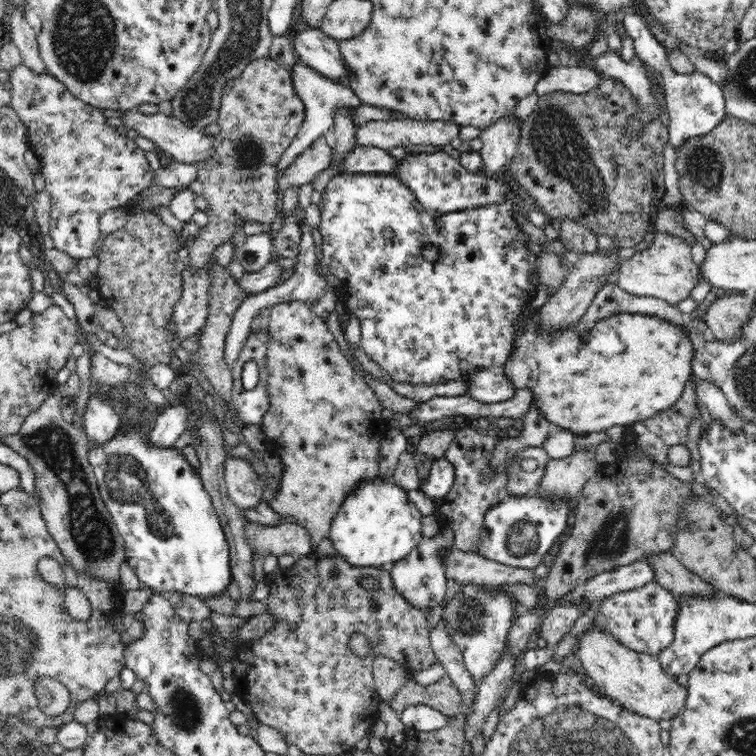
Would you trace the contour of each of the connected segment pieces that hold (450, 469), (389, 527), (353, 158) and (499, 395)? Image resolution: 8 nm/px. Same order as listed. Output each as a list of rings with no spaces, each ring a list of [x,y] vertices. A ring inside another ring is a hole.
[[[442,457],[433,461],[426,480],[421,480],[420,490],[433,501],[436,498],[442,500],[451,491],[454,482],[456,482],[454,467]]]
[[[381,478],[366,480],[356,486],[353,493],[347,496],[340,510],[331,522],[328,537],[336,552],[354,567],[384,567],[390,570],[395,562],[406,558],[412,549],[422,541],[422,515],[414,503],[408,499],[405,491],[394,482],[383,482]]]
[[[357,145],[352,152],[344,156],[334,168],[335,174],[348,171],[351,173],[391,174],[396,170],[399,160],[388,151],[376,146]]]
[[[476,367],[466,371],[461,378],[467,380],[467,395],[477,401],[502,402],[516,392],[513,382],[496,369]]]

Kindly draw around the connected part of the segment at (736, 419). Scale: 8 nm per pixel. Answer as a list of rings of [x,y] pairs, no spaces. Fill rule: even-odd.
[[[694,374],[690,379],[697,379],[695,384],[697,397],[706,405],[712,418],[722,421],[734,433],[743,429],[743,424],[746,421],[732,409],[724,393],[717,386],[714,386],[714,383],[702,381]]]

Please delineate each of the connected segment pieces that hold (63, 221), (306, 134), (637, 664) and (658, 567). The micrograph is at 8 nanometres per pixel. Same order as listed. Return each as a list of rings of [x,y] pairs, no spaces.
[[[22,64],[12,68],[5,75],[10,81],[10,106],[17,112],[27,128],[27,139],[41,162],[41,173],[45,180],[45,190],[50,194],[51,220],[49,234],[54,241],[54,249],[67,253],[73,259],[96,256],[96,242],[101,239],[100,217],[111,208],[129,205],[153,184],[152,169],[144,151],[134,139],[124,137],[117,128],[106,121],[107,117],[99,108],[90,106],[76,98],[62,82],[48,72],[36,74]]]
[[[297,62],[291,66],[290,71],[293,87],[305,108],[305,117],[296,138],[284,150],[284,154],[280,155],[280,162],[276,166],[276,172],[288,168],[294,162],[294,158],[307,148],[310,148],[313,142],[316,142],[318,138],[322,137],[325,132],[328,132],[332,128],[334,114],[336,114],[338,108],[356,108],[361,105],[360,99],[350,90],[350,87],[316,73],[308,65],[298,65]]]
[[[596,627],[580,634],[574,649],[573,654],[580,659],[585,673],[596,687],[623,709],[656,722],[671,720],[684,710],[688,688],[680,686],[676,676],[664,672],[656,656],[634,652],[622,645],[610,631]]]
[[[670,552],[648,553],[645,558],[653,568],[655,581],[678,595],[707,597],[719,593],[710,582],[690,572]]]

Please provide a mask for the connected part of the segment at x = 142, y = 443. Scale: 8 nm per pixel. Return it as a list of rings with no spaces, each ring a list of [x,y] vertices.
[[[134,426],[120,427],[119,431],[103,445],[90,442],[88,462],[92,465],[98,489],[104,504],[124,539],[128,564],[139,582],[159,594],[184,593],[207,598],[228,593],[230,581],[229,544],[216,514],[211,496],[204,489],[196,469],[174,447],[156,447],[142,437]]]

